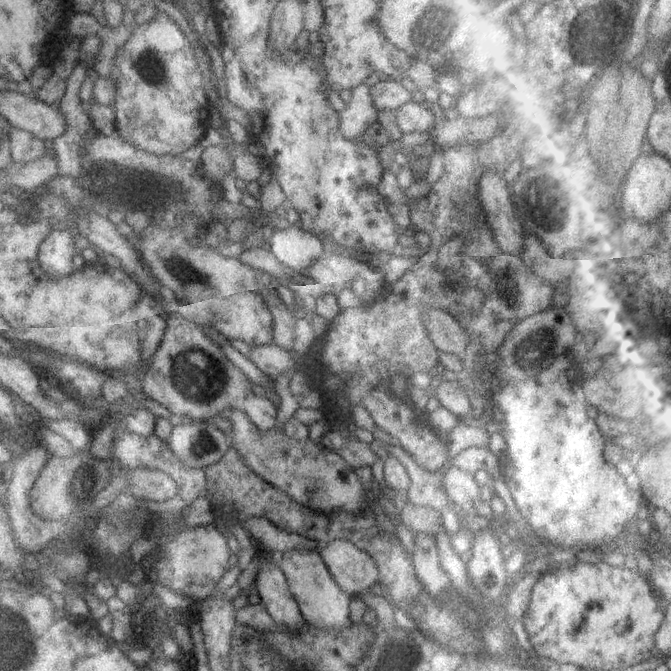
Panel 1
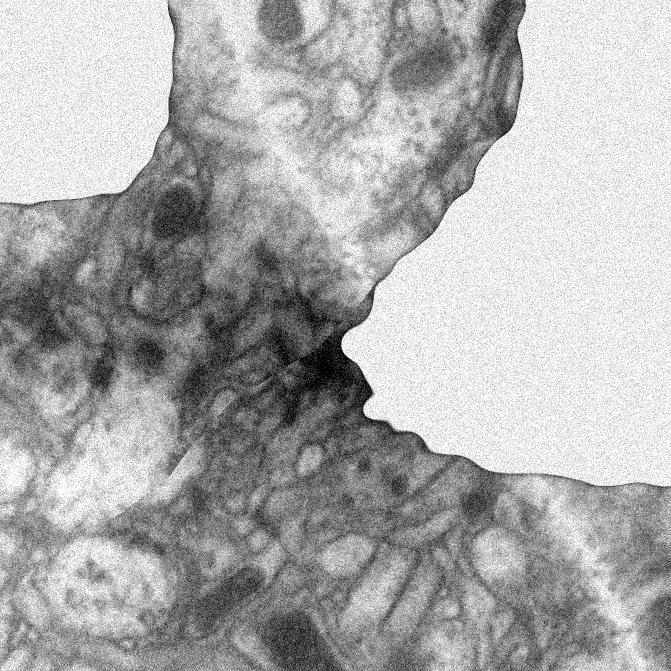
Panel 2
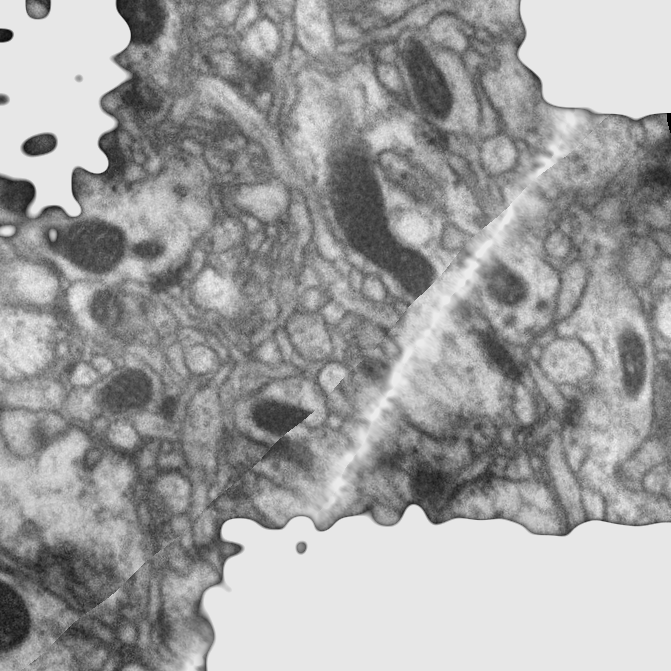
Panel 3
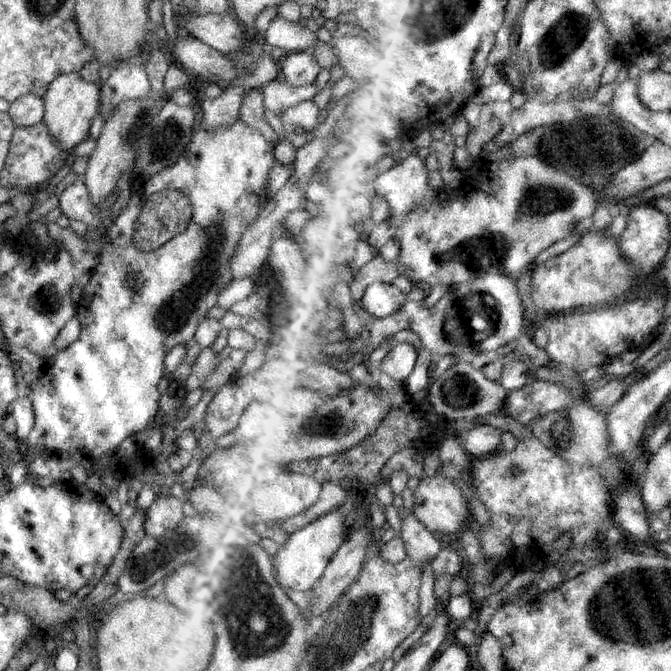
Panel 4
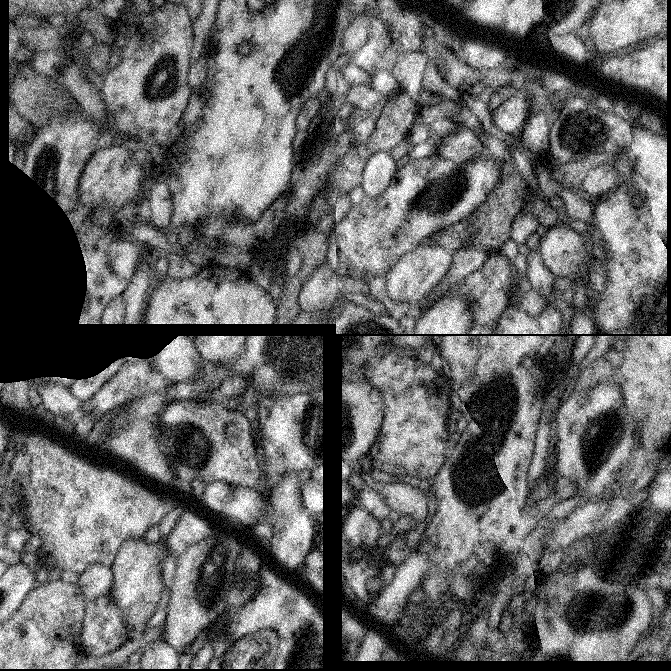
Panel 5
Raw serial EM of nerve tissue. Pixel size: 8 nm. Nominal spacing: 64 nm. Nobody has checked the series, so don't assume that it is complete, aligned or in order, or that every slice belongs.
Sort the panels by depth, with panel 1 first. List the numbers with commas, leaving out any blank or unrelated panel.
1, 2, 4, 5, 3

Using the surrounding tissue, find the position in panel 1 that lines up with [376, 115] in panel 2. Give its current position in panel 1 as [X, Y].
[331, 118]

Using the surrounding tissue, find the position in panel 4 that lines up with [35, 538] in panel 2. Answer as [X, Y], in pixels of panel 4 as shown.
[13, 460]

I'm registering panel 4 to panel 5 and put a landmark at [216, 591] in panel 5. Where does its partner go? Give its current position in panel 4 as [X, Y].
[141, 144]

